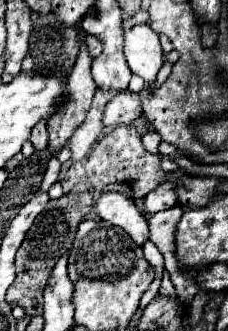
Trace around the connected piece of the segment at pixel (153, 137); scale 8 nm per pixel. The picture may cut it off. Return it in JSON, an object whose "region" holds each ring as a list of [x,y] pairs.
{"region":[[[148,132],[148,134],[144,134],[144,136],[142,136],[142,142],[144,142],[144,148],[146,148],[148,152],[160,154],[160,152],[158,152],[158,144],[162,142],[162,138],[160,138],[158,132]]]}

